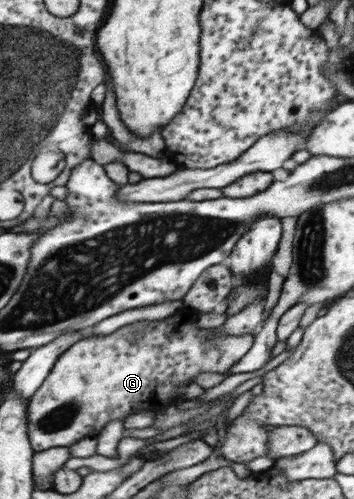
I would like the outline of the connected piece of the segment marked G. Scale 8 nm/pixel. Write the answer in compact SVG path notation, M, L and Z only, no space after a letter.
M181 309L162 320L135 322L119 327L108 335L82 337L68 346L56 358L49 374L27 401L27 433L34 452L50 447L66 447L87 435L95 436L112 419L120 419L138 411L166 408L176 397L174 387L178 383L188 383L188 379L196 373L210 371L223 374L229 371L254 343L253 334L250 333L216 337L214 329L196 327L193 315Z

